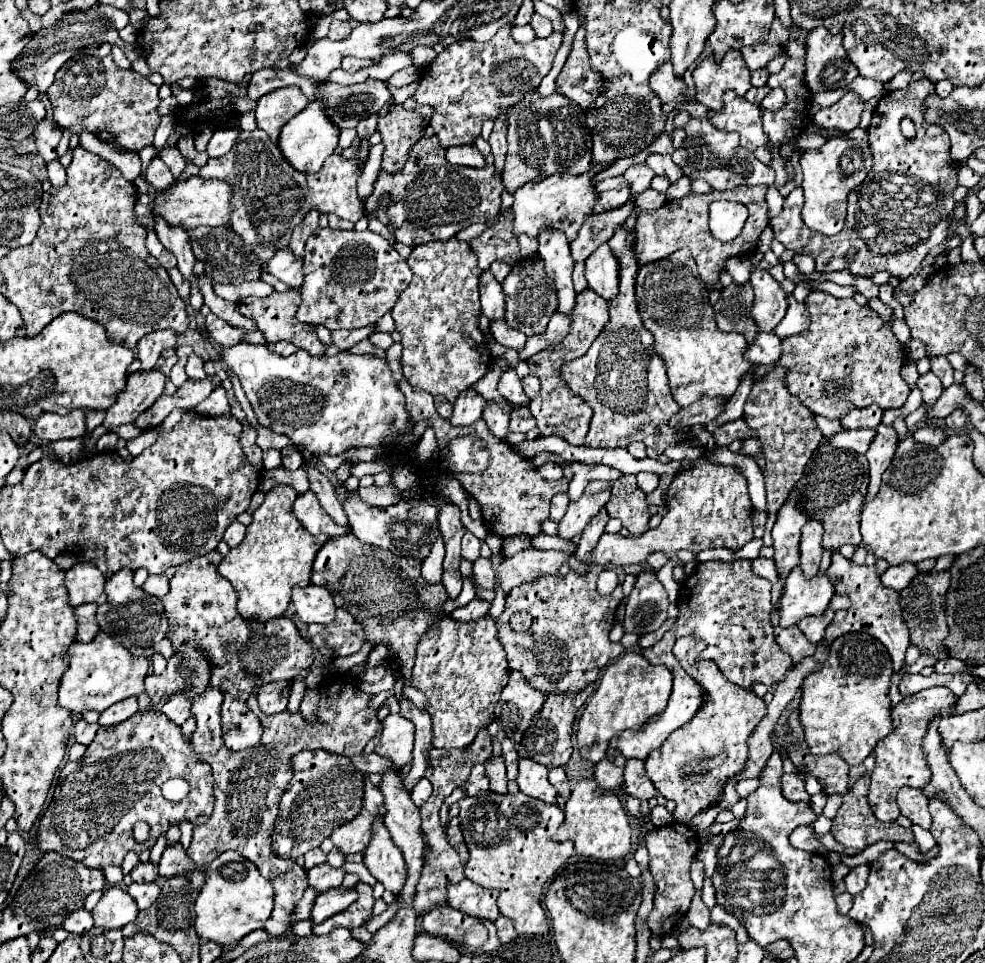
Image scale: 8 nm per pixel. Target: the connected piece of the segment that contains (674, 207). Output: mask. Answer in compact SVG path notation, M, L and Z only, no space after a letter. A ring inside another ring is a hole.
M737 187L733 191L711 191L705 195L695 195L689 193L683 199L677 201L669 201L665 203L661 209L657 211L641 211L637 217L637 225L635 225L635 233L637 233L637 245L635 245L635 257L639 259L641 265L645 263L653 263L659 259L665 259L667 255L675 253L681 247L689 247L693 253L693 259L699 267L699 275L701 279L713 287L719 279L719 271L725 267L727 259L741 255L743 251L747 253L747 257L753 255L753 251L757 249L757 241L759 235L763 233L763 229L769 225L769 215L767 215L767 201L765 201L765 193L769 187ZM713 201L737 201L747 205L749 209L749 217L747 217L747 225L743 227L743 231L727 243L715 241L715 237L709 231L707 225L707 209Z

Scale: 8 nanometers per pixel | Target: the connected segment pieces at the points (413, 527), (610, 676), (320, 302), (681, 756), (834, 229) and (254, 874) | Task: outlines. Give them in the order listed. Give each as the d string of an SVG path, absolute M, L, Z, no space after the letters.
M343 487L337 489L337 495L347 511L353 535L359 541L367 545L375 545L379 549L387 549L397 557L411 557L419 561L425 561L429 557L431 545L439 537L437 507L429 507L429 503L423 503L423 499L401 499L397 505L391 507L369 507L357 497L357 493L345 493Z
M625 653L623 659L611 663L599 679L597 691L587 699L585 711L579 719L577 745L583 759L597 763L605 757L611 737L619 731L639 731L653 717L659 715L669 701L673 675L665 665L651 665L641 653Z
M317 227L305 245L303 257L303 271L305 281L301 285L301 307L297 311L297 319L309 325L325 325L327 329L359 329L369 323L377 323L395 303L397 297L407 289L411 283L411 269L407 259L403 259L395 247L377 233L371 231L345 231L345 229L331 229L331 227Z
M691 635L677 639L673 647L673 655L677 657L677 661L703 689L705 699L699 713L695 713L689 723L673 731L663 747L655 749L645 759L647 777L665 799L677 803L673 817L675 821L685 825L699 811L711 807L717 801L721 779L731 779L739 771L743 771L743 763L747 759L747 737L767 711L767 705L761 697L727 681L715 663L699 661L697 655L701 653L701 649L705 649L705 641Z
M829 139L821 149L807 149L801 155L801 167L803 167L803 191L805 191L805 205L801 211L803 223L817 233L823 235L837 235L847 217L847 195L853 191L853 187L861 185L867 173L871 171L873 159L869 153L869 143L859 139Z
M227 851L207 865L205 875L205 885L195 901L195 931L201 939L229 945L263 927L273 911L273 885L261 877L249 859L243 859L237 851Z

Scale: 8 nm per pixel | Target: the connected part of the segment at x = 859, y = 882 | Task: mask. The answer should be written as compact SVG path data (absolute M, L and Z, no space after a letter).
M869 865L853 867L853 869L849 871L849 875L845 877L847 891L849 891L851 895L857 895L857 893L867 885L867 875L869 875Z

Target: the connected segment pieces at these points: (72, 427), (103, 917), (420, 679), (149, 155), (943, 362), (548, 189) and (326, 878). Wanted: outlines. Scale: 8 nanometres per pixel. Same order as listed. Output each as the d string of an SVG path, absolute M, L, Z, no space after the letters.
M75 409L67 415L55 415L55 413L43 413L33 427L35 435L47 441L59 441L59 439L75 439L85 433L85 411Z
M111 887L103 891L101 901L91 911L95 925L105 927L105 929L125 927L137 917L137 913L139 909L137 909L135 899L131 899L131 895L119 887Z
M491 615L469 623L451 617L433 623L421 635L411 677L411 687L427 697L427 713L433 721L433 747L467 749L477 733L493 721L493 709L507 681L507 657L497 641L497 627Z
M146 146L138 154L142 164L141 176L145 178L147 167L151 160L158 156L158 151L153 146Z
M931 357L931 371L941 379L943 387L953 385L953 367L945 357Z
M591 163L589 171L581 175L551 175L543 179L541 183L527 183L515 191L515 203L513 203L513 223L515 223L515 235L521 233L529 237L537 237L543 227L555 227L567 235L567 241L571 243L577 237L577 231L585 223L589 215L593 215L593 207L599 201L599 195L595 191L593 177L601 171L609 169L609 163Z
M321 863L321 865L315 865L315 867L307 873L307 877L309 877L309 885L315 887L317 893L323 893L323 891L327 891L327 889L331 889L331 887L339 887L339 885L343 883L345 869L343 869L343 867L335 869L335 867L331 867L329 863Z

